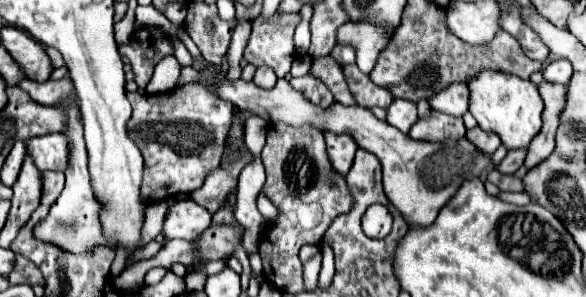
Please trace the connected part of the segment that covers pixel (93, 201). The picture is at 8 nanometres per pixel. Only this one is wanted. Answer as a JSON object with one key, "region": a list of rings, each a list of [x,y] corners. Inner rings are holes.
{"region":[[[65,98],[59,102],[67,116],[69,116],[69,128],[67,128],[67,136],[69,136],[69,166],[67,166],[67,184],[65,190],[61,192],[61,196],[55,200],[55,204],[51,206],[47,218],[43,218],[35,228],[33,228],[33,236],[39,242],[47,242],[53,244],[65,252],[73,252],[73,254],[91,254],[95,252],[95,248],[103,246],[103,248],[113,248],[111,240],[107,240],[103,236],[103,228],[101,228],[101,220],[99,220],[99,212],[101,212],[101,204],[97,200],[97,196],[93,194],[91,188],[91,176],[87,170],[87,150],[85,150],[85,140],[83,140],[83,126],[79,122],[79,108],[75,104],[75,98]]]}

